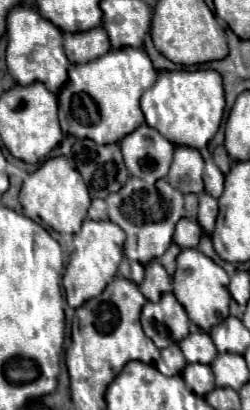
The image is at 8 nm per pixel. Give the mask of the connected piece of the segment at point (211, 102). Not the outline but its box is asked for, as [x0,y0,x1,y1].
[140,71,224,149]

